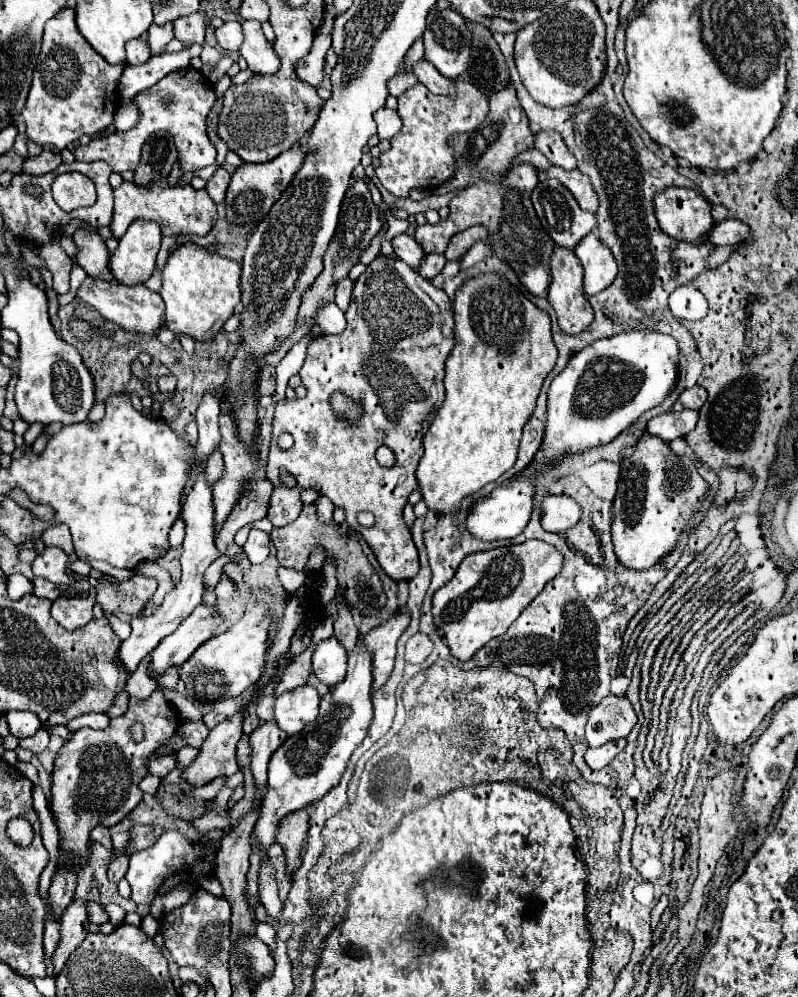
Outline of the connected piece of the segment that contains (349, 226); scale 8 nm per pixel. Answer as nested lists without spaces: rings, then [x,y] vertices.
[[[355,179],[355,183],[347,189],[345,193],[345,199],[343,199],[343,205],[341,205],[341,215],[339,215],[339,229],[335,231],[335,237],[323,257],[325,261],[325,269],[323,273],[315,279],[315,285],[303,295],[303,301],[301,301],[301,309],[299,309],[299,315],[297,315],[297,325],[303,323],[305,317],[315,317],[315,311],[323,305],[327,305],[329,301],[333,301],[333,295],[335,295],[335,283],[339,279],[345,279],[349,269],[355,265],[355,261],[359,259],[361,251],[371,243],[371,237],[379,233],[379,215],[377,215],[377,209],[371,201],[371,191],[367,187],[367,183],[363,179]]]

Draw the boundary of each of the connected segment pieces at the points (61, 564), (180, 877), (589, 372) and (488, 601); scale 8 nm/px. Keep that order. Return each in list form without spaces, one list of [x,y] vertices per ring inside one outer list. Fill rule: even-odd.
[[[45,547],[41,555],[33,561],[33,573],[55,585],[67,585],[71,581],[65,573],[65,567],[67,567],[67,555],[59,547]]]
[[[165,831],[153,847],[135,851],[131,855],[125,879],[133,889],[131,899],[135,903],[151,905],[155,897],[161,897],[175,889],[187,889],[193,895],[199,889],[199,877],[215,877],[215,869],[217,869],[217,855],[211,845],[193,841],[179,831]]]
[[[623,331],[581,349],[549,387],[547,425],[541,451],[547,463],[563,455],[613,441],[645,411],[663,403],[679,369],[677,339],[659,331]]]
[[[525,541],[521,545],[511,545],[511,547],[497,547],[491,551],[483,553],[471,553],[467,555],[453,579],[443,585],[435,597],[433,597],[433,619],[435,625],[443,631],[447,645],[451,649],[451,655],[459,661],[469,661],[487,641],[503,635],[509,625],[521,615],[525,607],[531,605],[531,601],[545,589],[545,585],[555,579],[563,569],[563,555],[549,543],[543,541]]]

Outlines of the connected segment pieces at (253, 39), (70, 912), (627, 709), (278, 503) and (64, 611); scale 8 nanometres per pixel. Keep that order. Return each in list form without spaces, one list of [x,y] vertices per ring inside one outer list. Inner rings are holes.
[[[243,21],[245,41],[239,49],[241,57],[245,57],[249,69],[255,75],[273,75],[279,69],[279,57],[271,43],[265,39],[259,21]]]
[[[75,899],[61,917],[61,941],[59,941],[55,957],[53,957],[55,973],[61,971],[67,957],[83,943],[83,939],[89,933],[89,923],[91,921],[87,915],[87,901]]]
[[[607,695],[591,713],[585,729],[589,747],[601,747],[615,739],[625,739],[637,723],[633,705],[625,697]]]
[[[377,255],[365,269],[365,273],[355,281],[351,305],[347,309],[347,327],[341,335],[321,335],[315,337],[307,349],[305,363],[299,371],[303,385],[307,387],[307,397],[297,401],[283,401],[275,407],[273,417],[273,437],[269,449],[269,463],[267,463],[267,479],[273,483],[271,493],[271,509],[267,519],[275,527],[283,527],[295,521],[301,513],[301,491],[315,489],[319,495],[325,495],[333,501],[335,507],[345,511],[347,525],[357,531],[371,551],[375,553],[381,569],[393,581],[407,581],[417,575],[419,571],[419,557],[415,543],[411,539],[411,531],[403,519],[403,509],[407,505],[407,497],[419,487],[415,477],[417,463],[423,457],[423,437],[429,431],[429,425],[445,399],[443,377],[445,377],[445,359],[453,349],[453,309],[451,299],[445,295],[443,289],[437,289],[421,277],[415,269],[399,261],[397,257]],[[333,391],[343,391],[345,395],[363,403],[363,417],[361,423],[349,425],[335,417],[329,405],[329,395]],[[281,433],[291,433],[295,445],[289,451],[281,451],[277,447],[277,437]],[[387,445],[395,455],[397,463],[387,469],[375,461],[375,451]],[[287,469],[295,475],[297,485],[287,489],[279,481],[279,471]],[[359,511],[371,511],[375,515],[373,527],[361,527],[357,523]]]
[[[90,587],[81,597],[65,597],[59,595],[51,605],[53,619],[67,631],[79,629],[91,621],[91,609],[95,605],[96,589]]]

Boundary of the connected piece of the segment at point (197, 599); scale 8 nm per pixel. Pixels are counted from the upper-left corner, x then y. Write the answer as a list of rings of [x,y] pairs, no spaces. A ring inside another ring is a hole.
[[[201,473],[197,477],[197,481],[193,483],[193,489],[191,489],[191,493],[187,495],[187,499],[183,503],[181,517],[185,521],[185,541],[183,541],[183,555],[181,555],[183,575],[181,575],[179,583],[175,585],[175,589],[165,597],[163,605],[159,609],[155,609],[155,613],[151,617],[133,617],[131,619],[133,631],[131,631],[129,639],[125,639],[121,643],[121,649],[119,649],[119,659],[123,661],[123,667],[129,669],[129,671],[135,671],[137,665],[149,655],[149,651],[153,651],[163,637],[173,633],[173,629],[201,603],[201,595],[205,591],[203,575],[205,575],[207,567],[219,557],[219,551],[213,543],[213,539],[215,539],[215,527],[213,527],[215,525],[215,515],[213,515],[211,489],[207,485],[205,473]]]

